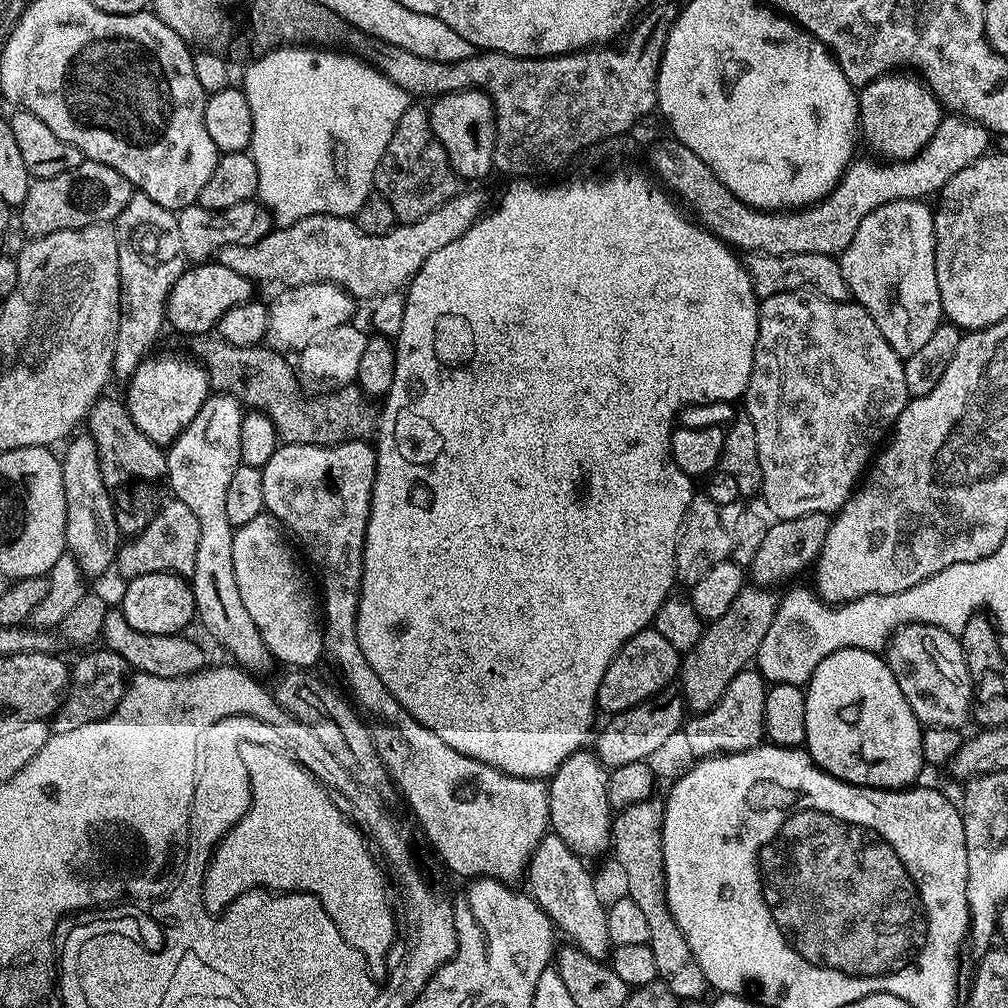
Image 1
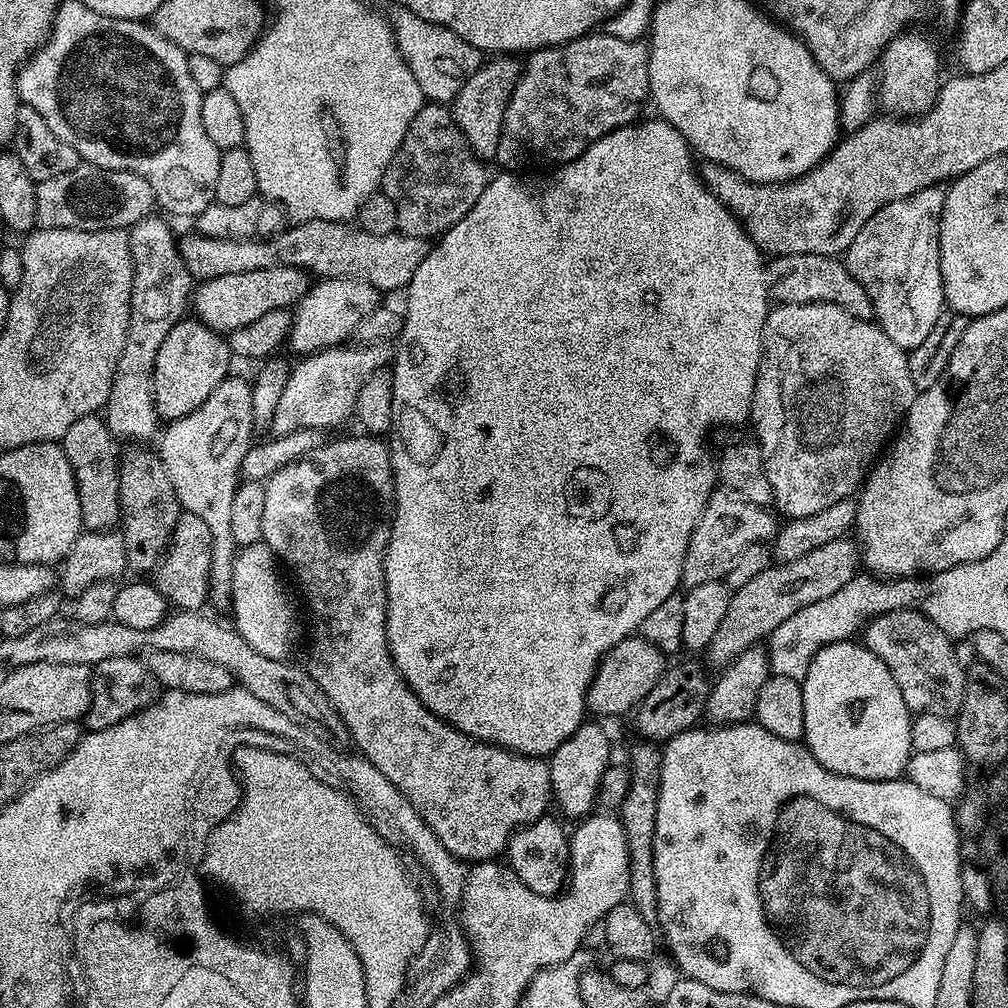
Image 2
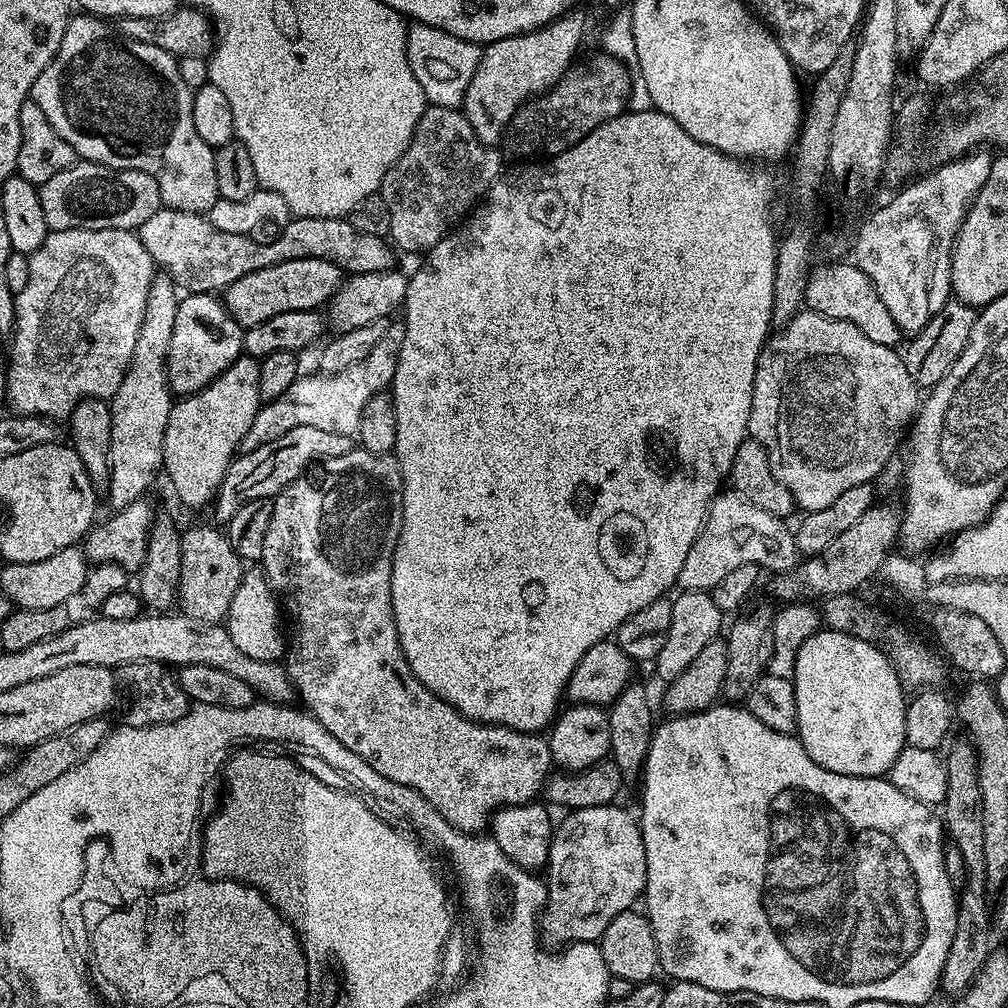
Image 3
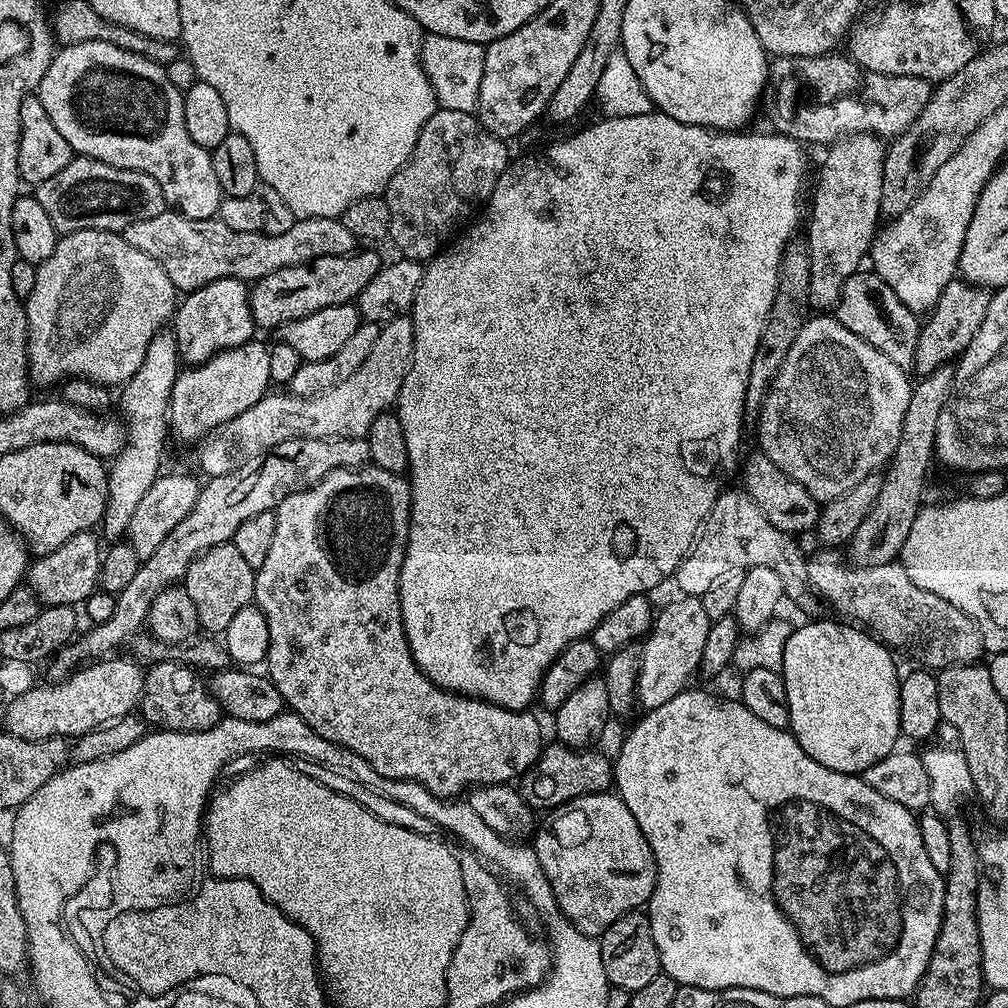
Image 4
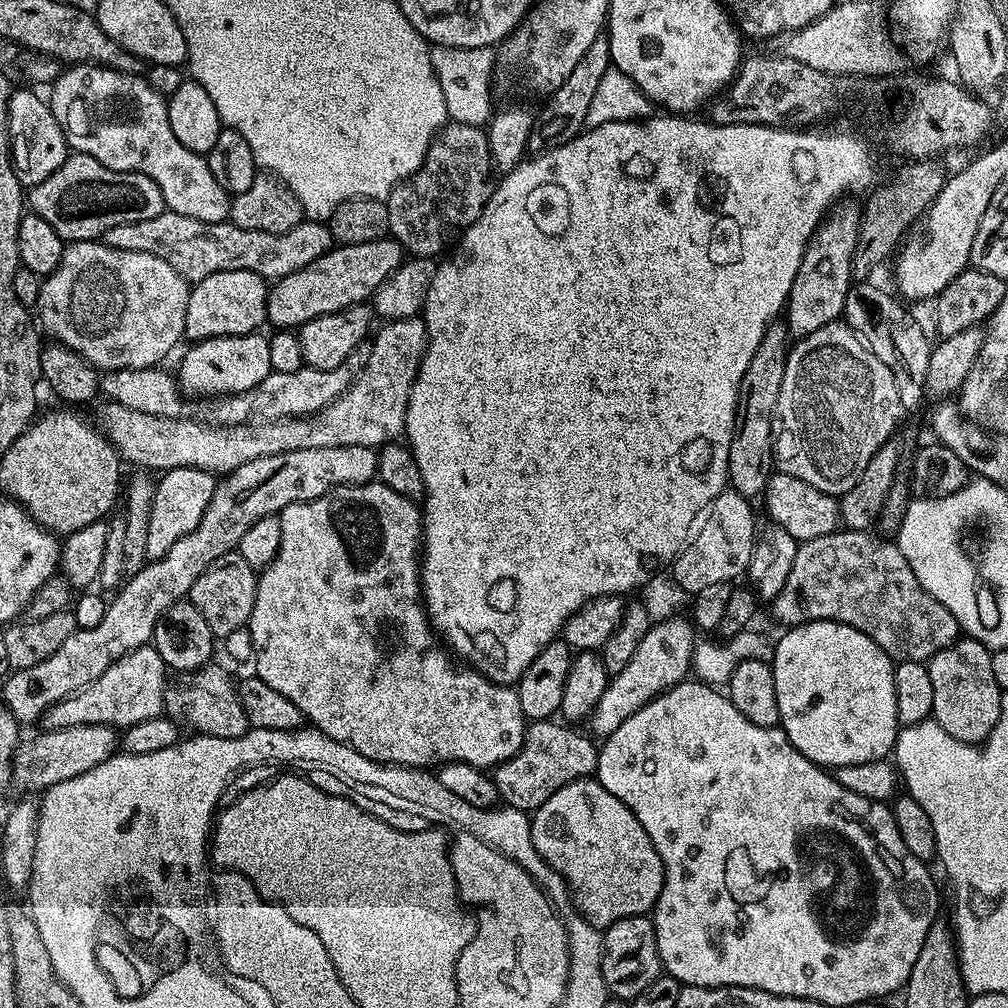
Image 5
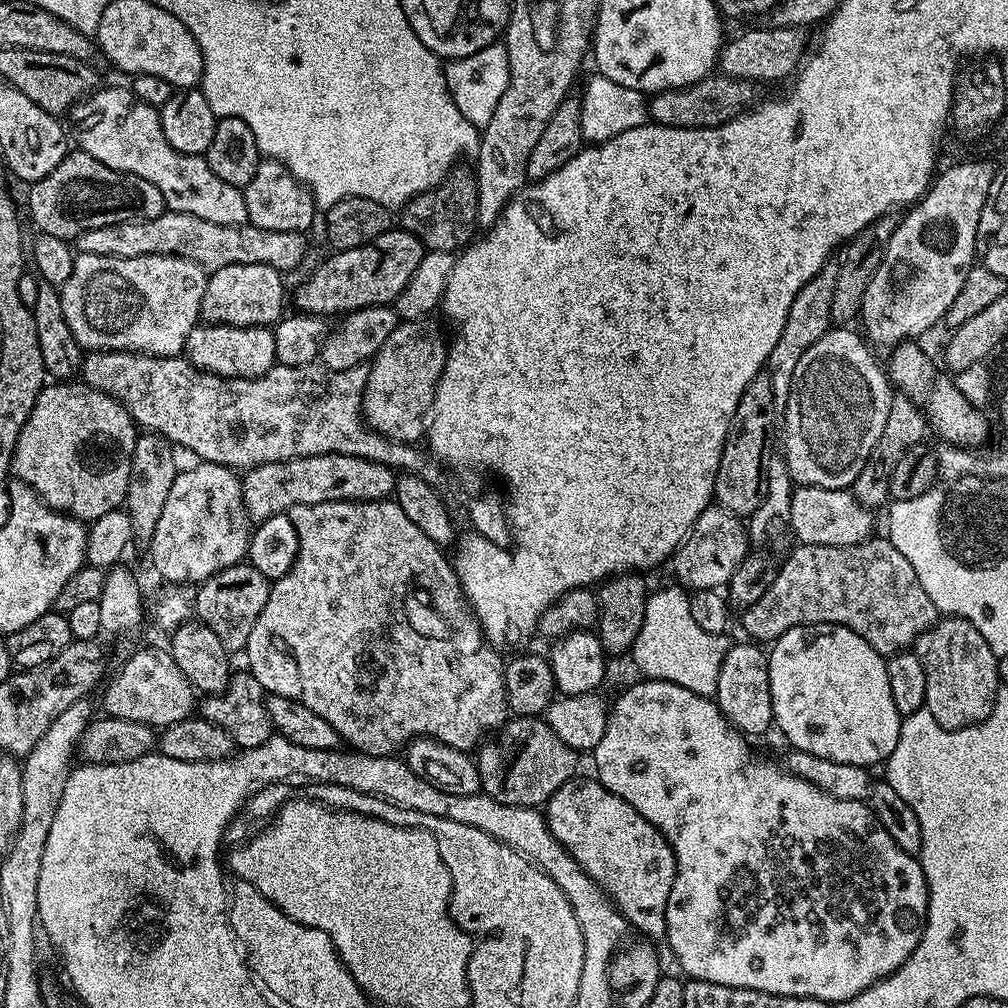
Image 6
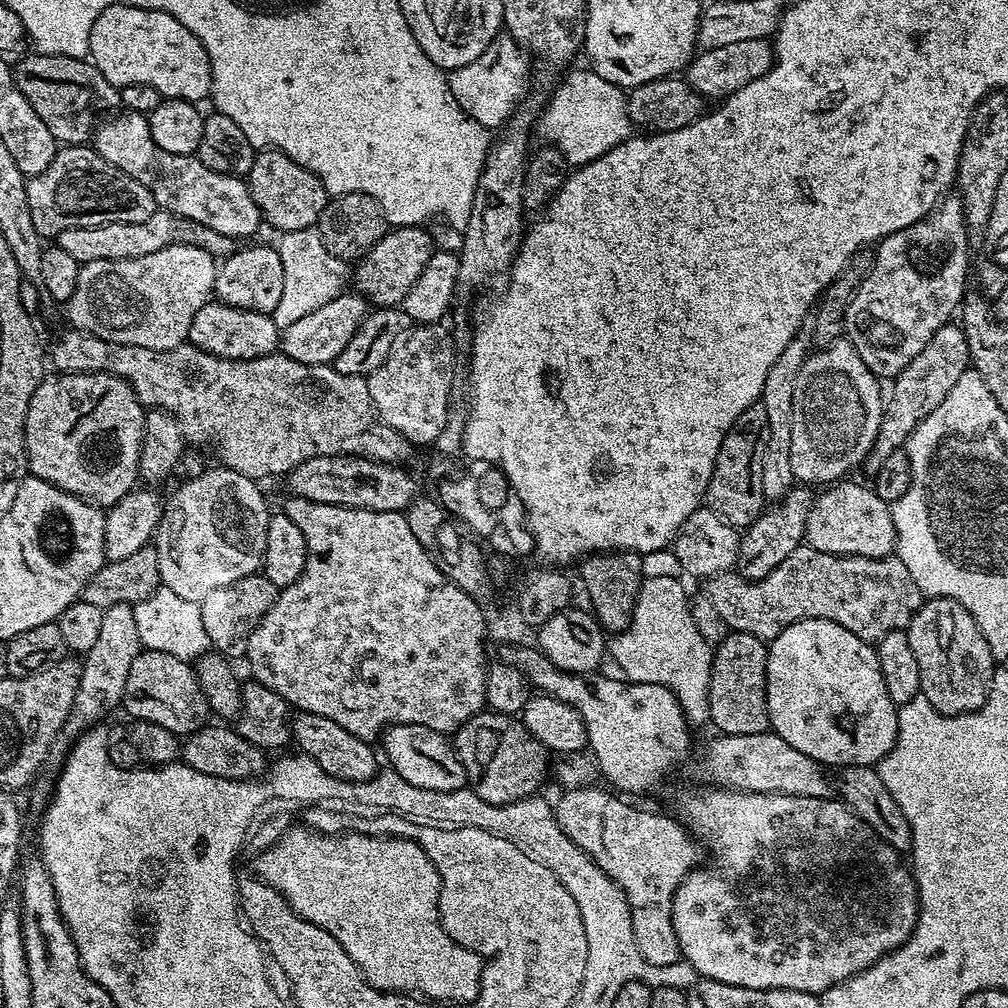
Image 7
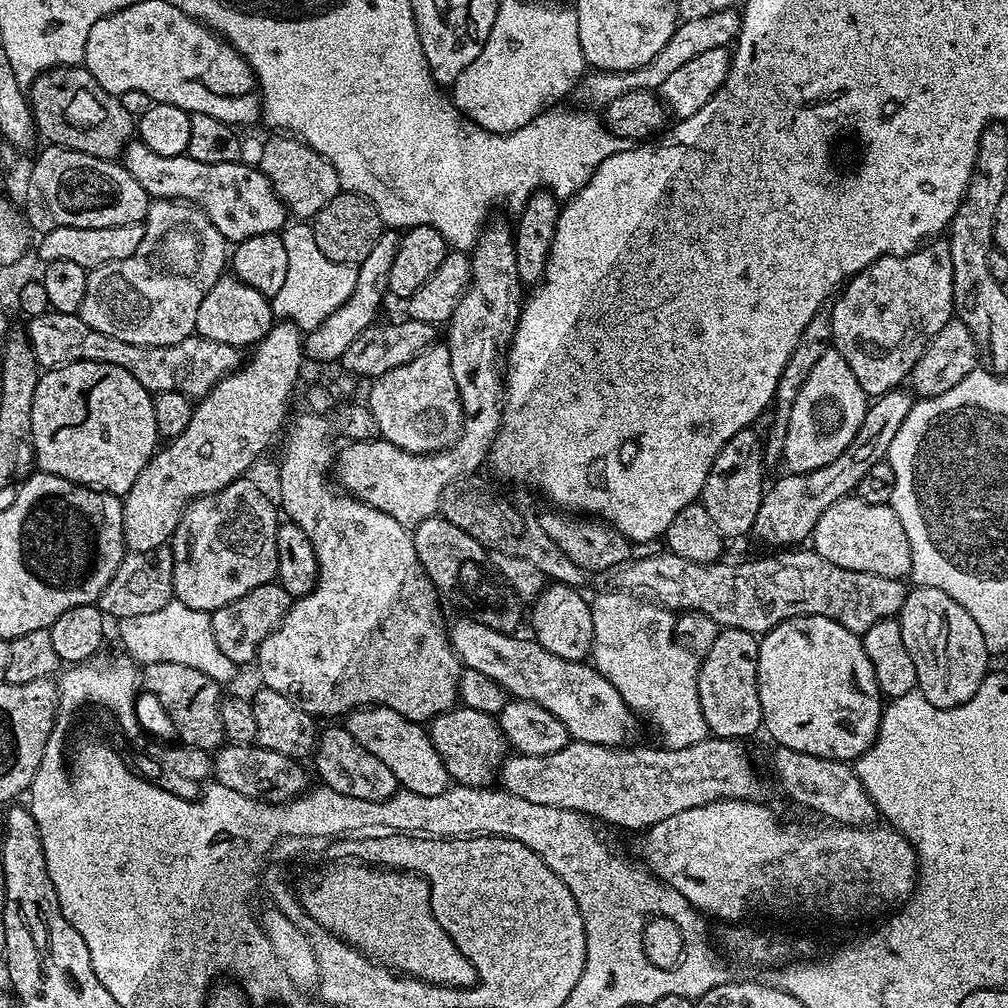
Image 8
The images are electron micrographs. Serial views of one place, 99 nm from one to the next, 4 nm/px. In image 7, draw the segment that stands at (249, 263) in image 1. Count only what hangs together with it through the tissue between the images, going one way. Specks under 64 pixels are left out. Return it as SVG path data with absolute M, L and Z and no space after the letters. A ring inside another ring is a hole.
M157 210L146 222L110 222L106 226L74 226L74 230L62 230L54 237L55 247L66 250L80 265L103 260L133 260L154 250L162 250L167 244L193 244L206 249L211 256L223 258L232 255L234 242L226 234L218 234L193 220L182 220L170 212Z

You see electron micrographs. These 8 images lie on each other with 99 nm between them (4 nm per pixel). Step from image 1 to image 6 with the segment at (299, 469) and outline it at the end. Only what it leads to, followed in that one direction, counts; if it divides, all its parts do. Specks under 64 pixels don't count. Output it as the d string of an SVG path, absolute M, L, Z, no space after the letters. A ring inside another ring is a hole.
M395 499L299 504L289 508L286 514L294 522L294 530L298 530L298 558L294 558L294 566L290 566L286 575L271 581L266 606L262 606L262 614L258 614L258 622L254 622L254 630L250 630L246 649L247 671L258 678L265 693L302 702L302 706L326 718L349 749L371 756L393 755L417 736L429 736L446 746L471 753L485 737L504 727L510 716L504 685L505 661L500 660L501 653L484 637L475 612L468 607L453 561L444 557L445 549L426 538L426 534L422 534L422 530L418 530L418 526L406 518L402 506L398 506Z

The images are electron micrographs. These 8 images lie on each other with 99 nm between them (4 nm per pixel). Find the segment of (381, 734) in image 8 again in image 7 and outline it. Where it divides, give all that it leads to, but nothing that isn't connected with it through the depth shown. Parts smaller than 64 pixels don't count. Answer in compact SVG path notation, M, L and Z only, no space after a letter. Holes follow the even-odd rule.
M392 724L389 728L385 728L382 733L382 741L384 740L384 752L382 748L382 756L389 760L391 771L402 774L402 778L406 778L406 782L412 783L414 786L418 786L422 790L458 790L459 788L465 787L468 783L468 775L466 770L462 766L462 762L458 758L453 741L449 739L445 733L439 732L438 730L430 730L430 726L418 726L417 724Z

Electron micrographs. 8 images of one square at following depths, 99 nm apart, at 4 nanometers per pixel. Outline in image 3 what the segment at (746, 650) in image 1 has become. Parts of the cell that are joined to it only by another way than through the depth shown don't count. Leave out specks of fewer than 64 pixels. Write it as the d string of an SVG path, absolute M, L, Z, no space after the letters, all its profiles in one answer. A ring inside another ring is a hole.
M873 504L850 530L845 530L817 556L801 559L789 572L777 572L771 577L772 592L780 602L804 602L808 596L846 596L855 593L873 575L879 573L890 553L897 547L902 512L892 504Z

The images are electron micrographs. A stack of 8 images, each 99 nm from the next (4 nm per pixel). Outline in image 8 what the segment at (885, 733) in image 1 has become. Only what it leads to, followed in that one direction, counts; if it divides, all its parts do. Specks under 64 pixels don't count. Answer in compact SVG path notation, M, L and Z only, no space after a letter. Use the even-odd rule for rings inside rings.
M799 616L783 620L778 626L774 626L769 632L759 637L760 649L758 650L758 698L762 702L762 728L766 733L776 739L775 743L782 748L798 750L802 754L814 754L818 758L830 758L831 760L842 760L855 762L858 757L864 755L880 729L880 714L882 711L882 697L880 687L874 678L874 666L870 666L870 658L866 658L863 639L857 633L846 630L846 626L839 624L837 620L822 618L821 616Z

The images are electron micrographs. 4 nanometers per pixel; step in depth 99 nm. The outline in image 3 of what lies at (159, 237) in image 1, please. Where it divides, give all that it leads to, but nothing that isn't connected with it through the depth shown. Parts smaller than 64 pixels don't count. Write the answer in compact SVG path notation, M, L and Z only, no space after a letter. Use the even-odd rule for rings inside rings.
M157 274L152 277L150 294L146 298L146 314L142 330L138 330L138 342L134 342L134 354L130 366L122 378L122 386L110 397L112 417L110 418L109 476L106 485L108 500L113 509L130 506L130 502L141 499L144 491L161 475L164 466L162 446L166 436L166 422L174 403L174 393L168 386L168 351L170 337L174 335L174 314L178 314L181 297L176 283L168 276Z

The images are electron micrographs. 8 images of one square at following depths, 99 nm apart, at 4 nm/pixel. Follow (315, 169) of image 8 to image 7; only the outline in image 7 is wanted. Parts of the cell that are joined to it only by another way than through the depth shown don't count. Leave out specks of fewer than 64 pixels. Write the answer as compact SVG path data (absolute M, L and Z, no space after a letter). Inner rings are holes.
M275 150L257 151L254 166L250 166L246 183L254 202L258 202L258 210L263 223L267 227L269 224L270 227L277 228L276 232L280 234L294 230L305 230L306 227L315 225L330 199L328 191L322 186L322 182L317 176L310 174L310 170L306 170L306 166L298 166L298 162L294 162L294 158Z

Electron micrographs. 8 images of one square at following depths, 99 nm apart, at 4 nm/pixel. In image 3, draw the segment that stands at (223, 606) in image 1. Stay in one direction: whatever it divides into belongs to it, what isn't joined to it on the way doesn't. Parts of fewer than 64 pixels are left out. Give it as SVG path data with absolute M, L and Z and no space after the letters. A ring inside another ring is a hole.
M244 354L241 355L240 359L236 360L231 366L225 370L220 376L214 377L204 388L198 390L193 396L186 396L177 399L172 405L170 410L170 418L166 422L166 436L164 438L164 445L162 446L162 454L164 455L164 466L162 469L163 475L168 475L168 480L172 483L172 488L176 491L176 496L185 504L188 508L200 508L203 504L211 505L213 503L216 489L220 487L222 478L226 474L226 470L232 465L234 457L237 452L241 449L240 443L242 438L246 436L246 430L250 430L250 422L254 422L257 412L262 407L262 401L260 398L260 387L258 386L258 370L260 369L259 363L253 357Z

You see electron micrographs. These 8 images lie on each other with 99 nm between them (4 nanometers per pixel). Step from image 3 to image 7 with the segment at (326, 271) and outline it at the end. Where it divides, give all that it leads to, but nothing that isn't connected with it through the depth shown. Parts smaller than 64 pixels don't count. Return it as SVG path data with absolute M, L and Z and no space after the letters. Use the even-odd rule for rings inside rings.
M424 226L392 228L385 232L381 240L355 265L355 291L359 292L369 305L377 308L395 308L403 305L406 294L410 294L410 286L418 282L422 270L426 270L426 262L430 262L432 257L434 245L428 230Z

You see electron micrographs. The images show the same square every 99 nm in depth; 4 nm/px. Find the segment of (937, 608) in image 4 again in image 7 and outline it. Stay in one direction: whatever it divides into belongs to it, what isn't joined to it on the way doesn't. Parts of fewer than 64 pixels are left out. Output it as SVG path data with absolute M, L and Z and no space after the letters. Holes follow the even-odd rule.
M807 546L795 548L790 558L786 558L786 562L782 562L782 566L778 566L778 570L764 580L747 580L733 570L707 577L706 584L710 603L718 609L718 614L722 614L731 631L754 634L754 638L765 642L782 634L786 626L806 618L826 618L830 622L838 622L838 626L846 626L846 630L858 634L858 638L878 642L886 634L905 631L926 599L924 593L918 590L918 582L910 578L910 570L902 566L900 557L895 554L882 558L835 556Z

